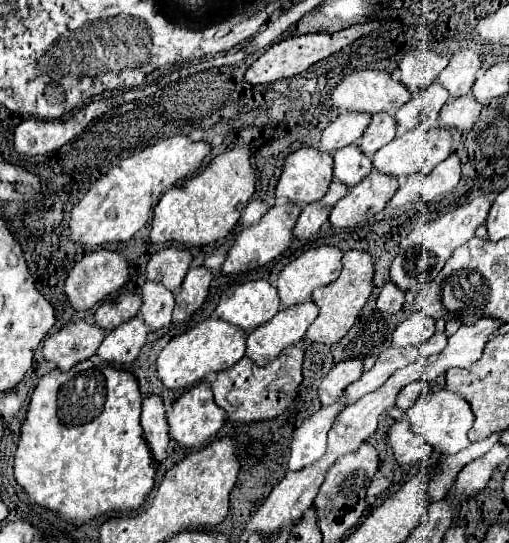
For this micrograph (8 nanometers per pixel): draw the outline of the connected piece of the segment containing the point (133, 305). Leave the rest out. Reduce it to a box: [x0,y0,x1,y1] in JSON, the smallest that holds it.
[95,294,141,332]

